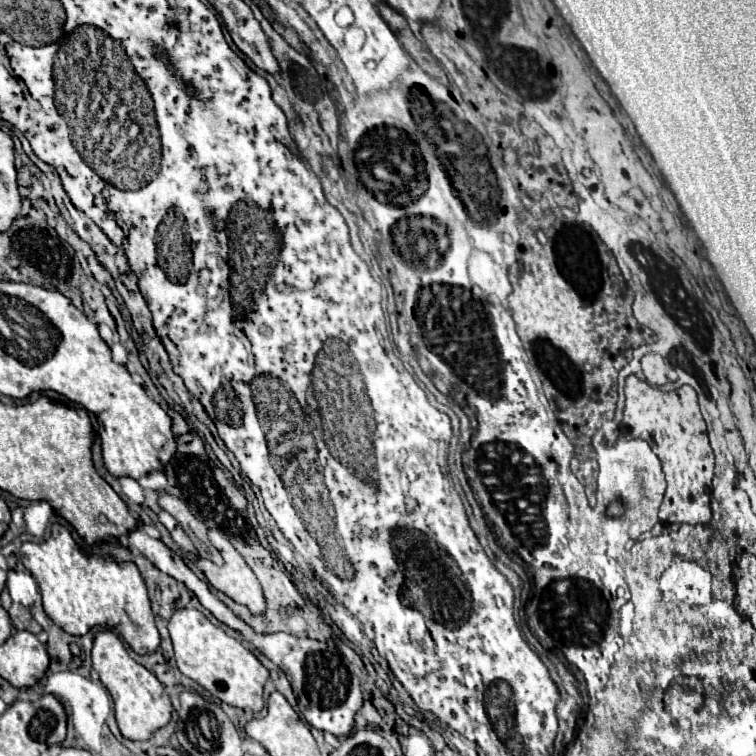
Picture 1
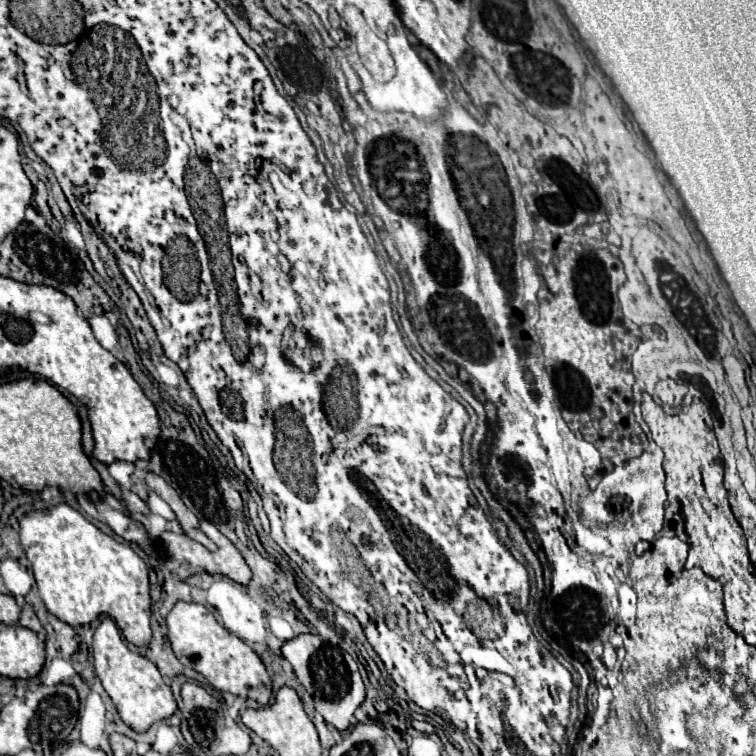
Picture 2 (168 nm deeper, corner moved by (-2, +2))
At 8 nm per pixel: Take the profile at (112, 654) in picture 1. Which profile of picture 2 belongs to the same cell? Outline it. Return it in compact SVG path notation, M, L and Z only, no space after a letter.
M104 618L102 624L94 632L94 670L100 678L104 690L112 698L120 718L128 724L134 732L144 734L152 724L170 718L176 712L176 700L172 696L170 684L160 676L158 668L144 656L130 652L126 642L120 636L112 618Z

